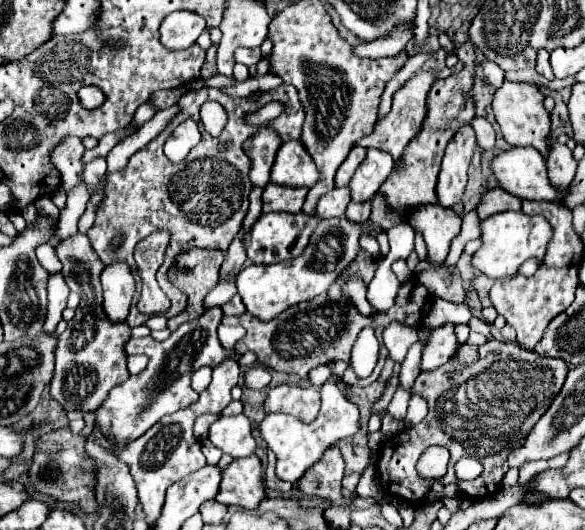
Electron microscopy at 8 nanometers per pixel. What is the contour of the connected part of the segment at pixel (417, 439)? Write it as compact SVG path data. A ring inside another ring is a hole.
M493 339L479 347L479 363L471 367L449 361L429 373L419 373L415 379L415 395L427 399L429 413L419 425L403 429L381 445L377 471L383 491L391 497L401 497L405 503L421 505L431 481L419 483L415 463L427 447L441 445L451 451L451 471L453 465L467 455L477 457L483 465L483 473L477 479L459 483L461 493L471 499L483 499L497 493L501 489L501 479L509 469L507 455L521 447L529 429L539 421L545 409L549 409L563 387L567 371L569 369L561 359L541 357L515 343ZM445 401L449 401L449 413Z

